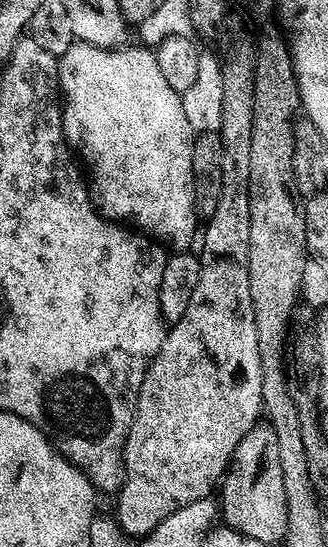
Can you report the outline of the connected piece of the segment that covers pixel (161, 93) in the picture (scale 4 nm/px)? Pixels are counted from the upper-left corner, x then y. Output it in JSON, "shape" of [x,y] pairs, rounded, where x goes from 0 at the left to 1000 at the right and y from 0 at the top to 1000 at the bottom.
{"shape":[[[241,75],[223,77],[195,91],[192,101],[180,102],[177,121],[183,124],[183,150],[177,165],[189,176],[189,208],[195,214],[195,249],[207,254],[207,267],[235,285],[256,289],[253,303],[268,303],[265,318],[274,322],[274,342],[287,351],[290,369],[299,384],[323,400],[345,404],[375,404],[405,417],[424,419],[442,431],[485,441],[524,455],[573,455],[573,452],[604,430],[604,395],[591,375],[591,353],[585,351],[585,258],[591,241],[579,221],[567,221],[567,199],[555,199],[552,168],[518,163],[506,141],[494,141],[494,126],[482,126],[482,112],[473,99],[448,84],[412,82],[390,86],[369,82],[351,90],[335,86],[290,86],[271,79]]]}

